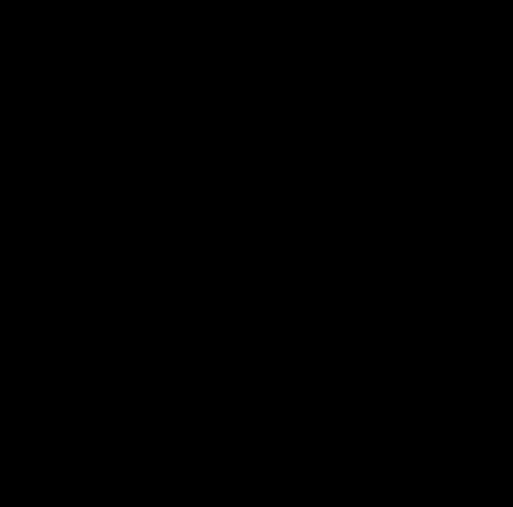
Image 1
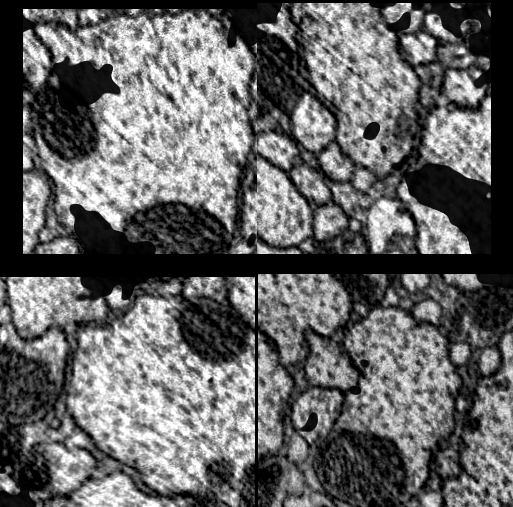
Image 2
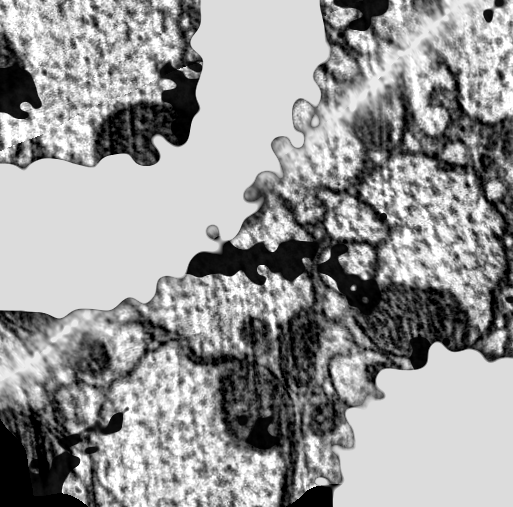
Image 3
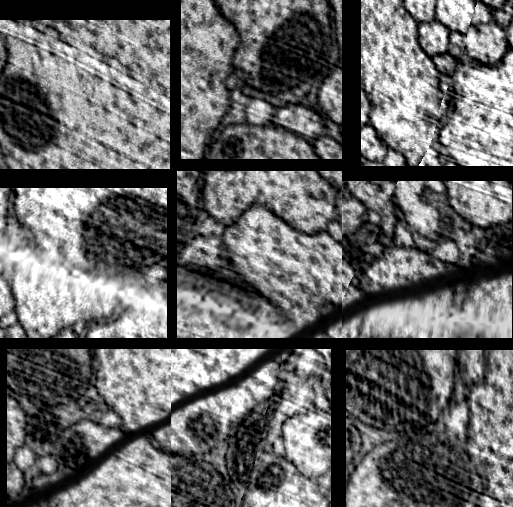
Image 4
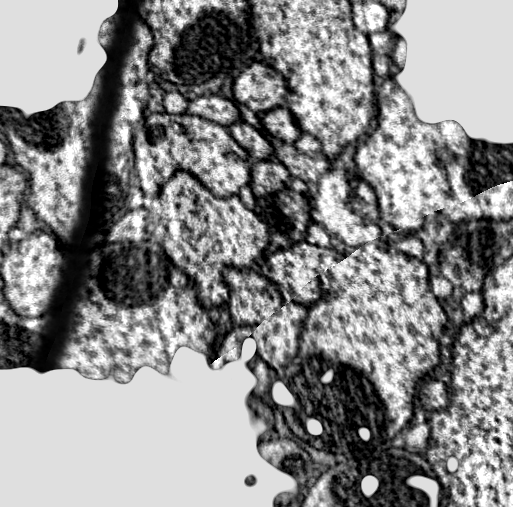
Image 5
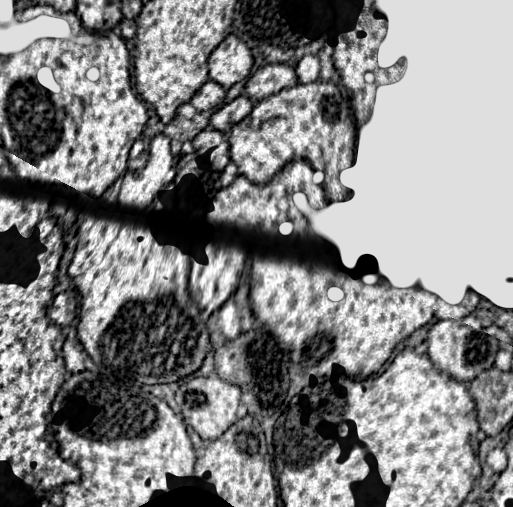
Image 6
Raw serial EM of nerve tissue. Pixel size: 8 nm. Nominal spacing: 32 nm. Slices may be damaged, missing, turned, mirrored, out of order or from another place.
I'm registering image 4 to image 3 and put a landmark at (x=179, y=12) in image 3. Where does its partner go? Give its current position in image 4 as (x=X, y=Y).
(x=227, y=70)

